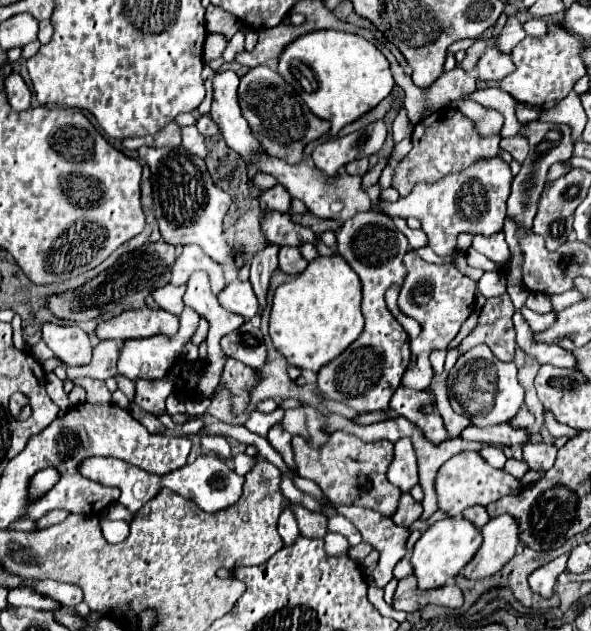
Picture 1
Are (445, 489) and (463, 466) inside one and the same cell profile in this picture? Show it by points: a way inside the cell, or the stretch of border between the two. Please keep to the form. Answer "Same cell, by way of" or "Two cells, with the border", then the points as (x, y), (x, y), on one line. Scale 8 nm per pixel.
Same cell, by way of (462, 483)

